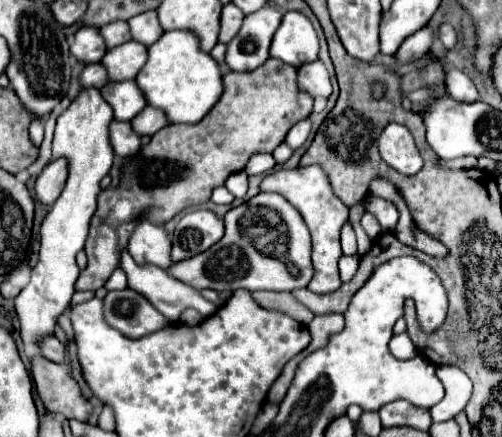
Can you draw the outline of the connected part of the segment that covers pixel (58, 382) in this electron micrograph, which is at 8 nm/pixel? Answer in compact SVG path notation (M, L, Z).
M40 354L32 356L30 364L38 396L42 398L44 406L50 408L50 412L58 410L68 420L88 420L92 406L82 398L76 380L70 378L62 364L50 362Z

